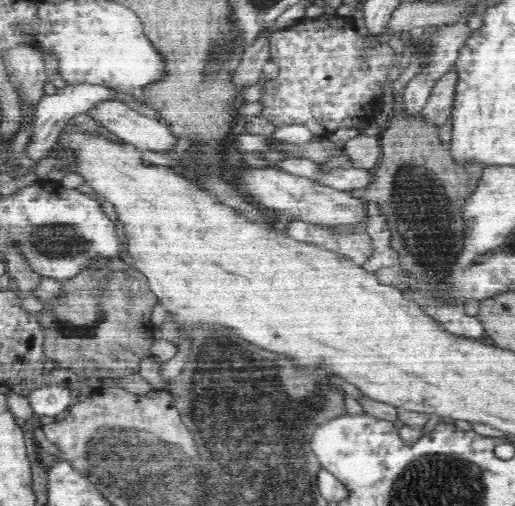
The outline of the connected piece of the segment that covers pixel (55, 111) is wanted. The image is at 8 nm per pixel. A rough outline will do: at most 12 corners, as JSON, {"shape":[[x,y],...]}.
{"shape":[[67,84],[37,103],[25,156],[37,162],[51,152],[72,117],[103,99],[113,88]]}

